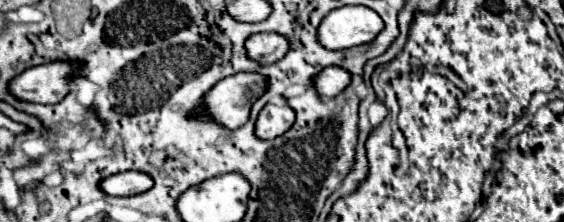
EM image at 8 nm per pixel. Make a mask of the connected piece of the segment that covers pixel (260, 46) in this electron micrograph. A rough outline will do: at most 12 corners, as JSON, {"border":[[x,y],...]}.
{"border":[[278,32],[248,38],[248,56],[272,64],[290,50],[290,40]]}

